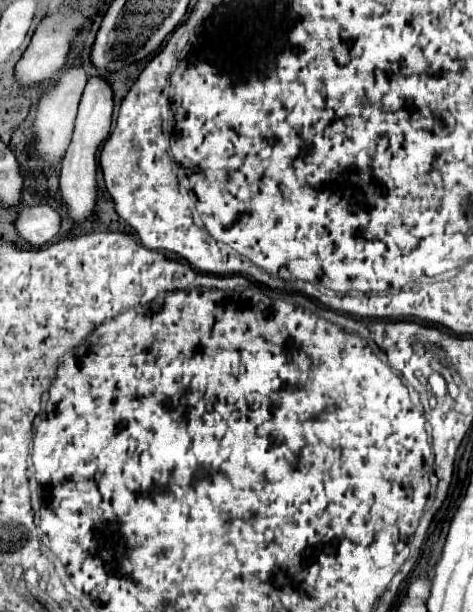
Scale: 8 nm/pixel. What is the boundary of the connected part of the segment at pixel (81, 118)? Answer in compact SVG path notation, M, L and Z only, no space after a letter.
M94 76L88 80L74 126L72 142L66 150L66 156L62 158L62 174L60 174L60 190L62 198L68 206L72 222L84 222L90 218L96 206L96 152L100 144L108 138L112 124L112 88L106 80Z

